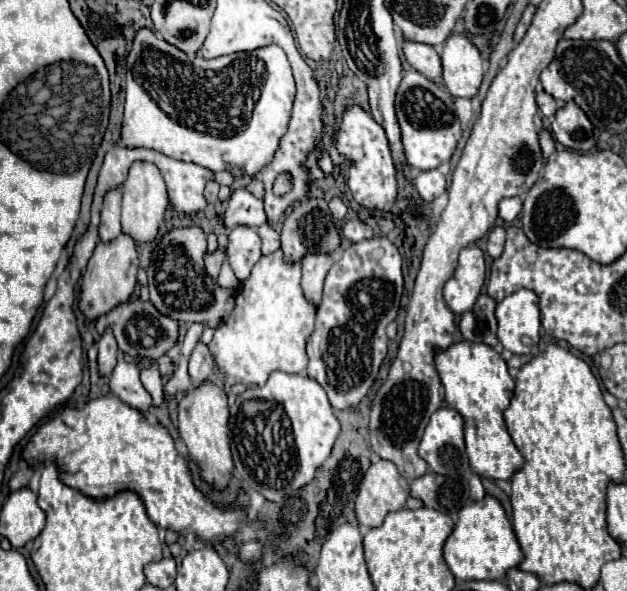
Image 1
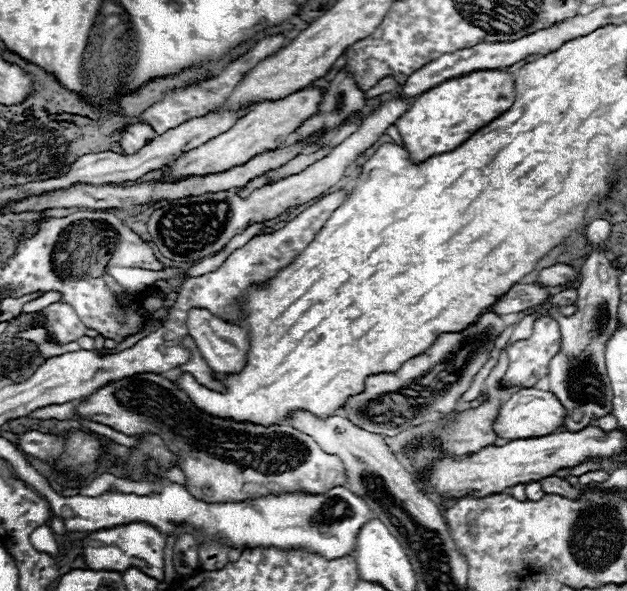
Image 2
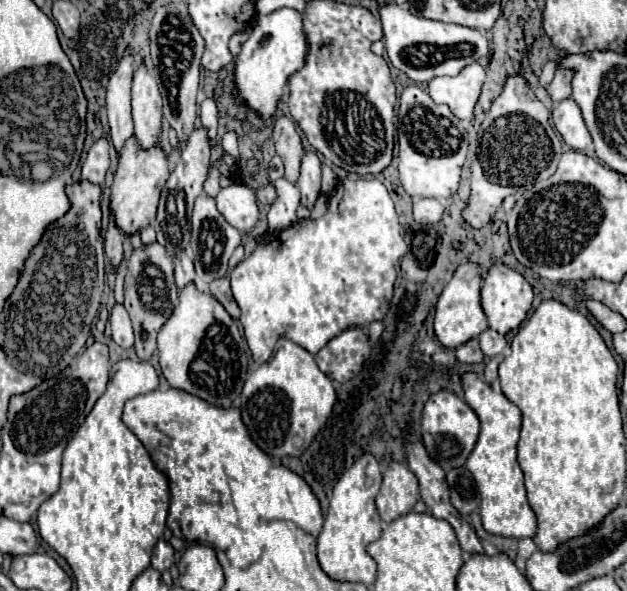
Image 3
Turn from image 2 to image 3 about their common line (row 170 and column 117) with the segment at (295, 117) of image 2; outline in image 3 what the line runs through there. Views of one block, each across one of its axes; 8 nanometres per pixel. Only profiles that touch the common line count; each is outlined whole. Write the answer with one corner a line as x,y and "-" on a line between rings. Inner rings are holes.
136,136
126,140
126,146
122,146
122,150
120,150
120,162
118,162
118,170
114,174
112,196
110,196
110,210
114,212
114,220
124,234
134,234
136,230
142,230
156,218
160,190
166,184
168,174
170,174
168,158
166,158
160,142
158,142
158,146
152,146
150,150
142,150
142,146
138,146

